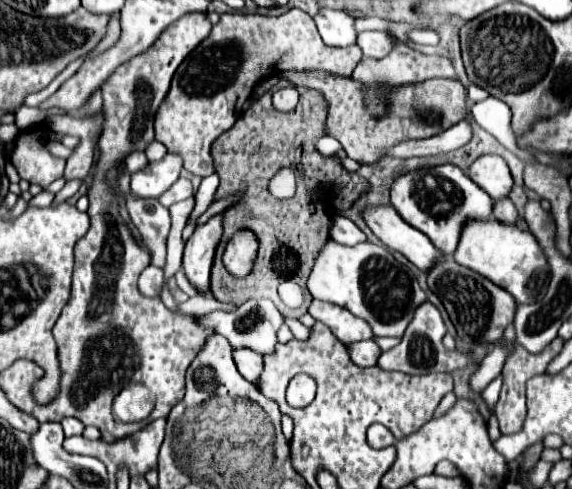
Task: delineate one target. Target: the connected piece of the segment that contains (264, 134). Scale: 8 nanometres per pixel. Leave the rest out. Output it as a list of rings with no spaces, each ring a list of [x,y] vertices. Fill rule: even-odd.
[[[280,79],[268,93],[264,93],[248,111],[244,111],[234,127],[220,135],[212,143],[214,169],[220,177],[218,191],[214,201],[230,197],[234,193],[242,193],[240,201],[226,207],[222,213],[224,233],[222,241],[216,247],[216,257],[210,275],[212,295],[230,305],[242,305],[244,301],[264,295],[270,297],[284,317],[300,319],[308,313],[308,307],[300,309],[284,309],[284,303],[278,297],[278,285],[286,279],[294,279],[302,289],[306,289],[306,279],[310,275],[310,267],[314,267],[314,259],[318,251],[328,243],[328,231],[332,223],[332,211],[344,211],[354,205],[354,201],[370,191],[370,183],[358,175],[350,173],[342,167],[340,157],[324,157],[316,151],[316,141],[326,135],[326,113],[328,103],[320,91],[304,89],[300,93],[300,103],[292,113],[280,113],[272,107],[272,93],[286,87],[288,81]],[[280,169],[292,169],[296,175],[296,195],[290,199],[276,199],[268,191],[270,179]],[[338,191],[338,199],[336,199]],[[328,205],[328,207],[326,207]],[[236,229],[252,229],[260,239],[260,251],[256,259],[254,271],[246,279],[234,279],[222,265],[224,243],[234,235]]]

